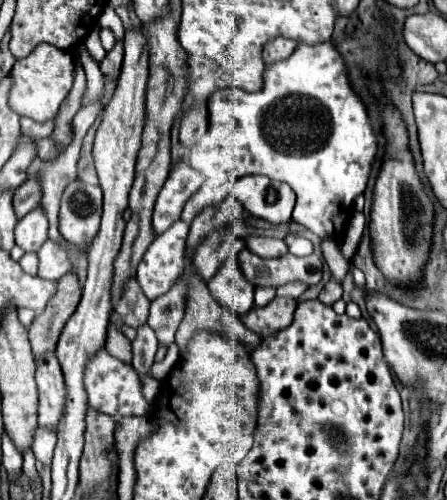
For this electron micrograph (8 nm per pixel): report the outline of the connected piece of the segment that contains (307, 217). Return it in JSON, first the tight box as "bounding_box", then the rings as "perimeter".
{"bounding_box":[136,40,378,300],"perimeter":[[[328,40],[328,42],[322,42],[322,44],[314,44],[314,46],[312,46],[312,44],[300,44],[300,42],[298,42],[298,46],[296,46],[296,50],[292,52],[292,56],[290,56],[290,58],[286,58],[286,60],[278,60],[278,62],[272,62],[272,64],[268,64],[268,66],[266,66],[266,70],[264,70],[264,86],[262,86],[260,90],[256,90],[256,92],[232,90],[232,88],[216,90],[216,92],[210,96],[210,100],[208,100],[208,114],[210,114],[210,126],[208,126],[208,132],[206,132],[206,134],[204,134],[204,138],[202,138],[202,140],[200,140],[200,142],[198,142],[198,144],[190,150],[190,158],[188,158],[190,166],[192,166],[192,168],[196,168],[196,170],[200,170],[200,172],[208,178],[208,184],[206,184],[206,186],[202,186],[202,188],[200,188],[200,190],[198,190],[198,192],[196,192],[196,194],[194,194],[194,196],[186,202],[186,206],[184,206],[184,212],[182,212],[180,220],[178,220],[178,222],[174,222],[174,224],[172,224],[172,228],[170,228],[170,230],[166,230],[162,236],[154,238],[154,242],[152,242],[152,244],[150,244],[150,248],[146,250],[146,254],[144,254],[142,262],[138,264],[136,280],[138,280],[138,284],[140,284],[142,292],[146,294],[146,298],[148,298],[148,300],[156,300],[158,296],[166,294],[166,292],[174,286],[176,278],[184,272],[184,266],[186,266],[186,260],[184,260],[186,238],[188,238],[188,230],[190,230],[190,224],[192,224],[194,216],[196,216],[198,212],[202,212],[202,208],[212,206],[212,204],[220,204],[227,194],[232,194],[232,190],[234,190],[234,186],[236,186],[236,180],[238,180],[238,178],[248,176],[248,174],[260,174],[260,176],[268,176],[268,178],[272,178],[272,180],[278,180],[278,182],[286,182],[286,184],[290,184],[290,186],[294,188],[296,196],[298,196],[298,202],[296,202],[296,208],[294,208],[294,214],[292,214],[294,222],[304,224],[308,230],[312,230],[314,234],[318,234],[322,240],[340,240],[340,238],[342,238],[342,234],[344,234],[344,226],[346,226],[348,218],[352,216],[352,210],[354,210],[354,198],[356,198],[358,194],[362,194],[362,192],[364,192],[366,182],[368,182],[368,178],[370,178],[372,164],[374,164],[376,154],[378,154],[378,138],[376,138],[376,132],[374,132],[374,128],[372,128],[372,124],[370,124],[370,116],[368,116],[366,104],[364,104],[364,102],[362,102],[362,98],[354,92],[354,88],[352,88],[352,84],[350,84],[350,78],[348,78],[348,64],[344,62],[342,54],[338,52],[338,48],[334,46],[334,42],[330,42],[330,40]]]}

